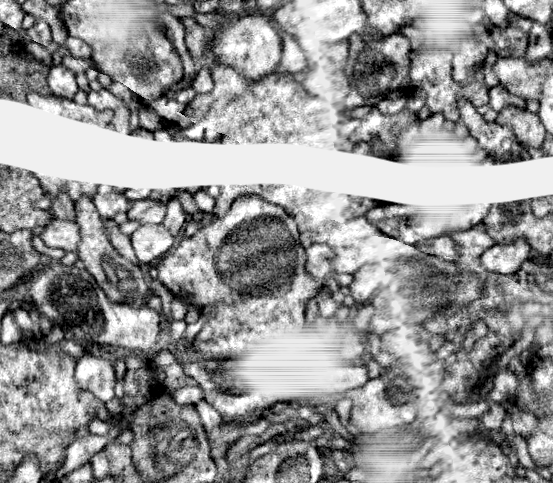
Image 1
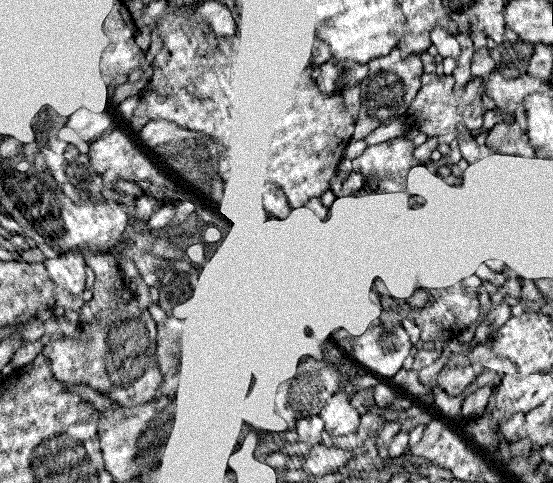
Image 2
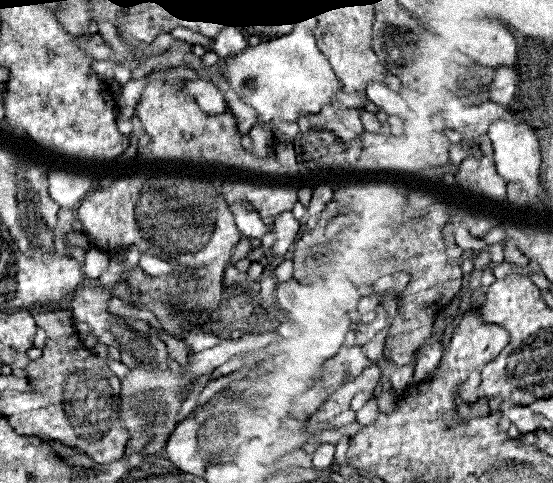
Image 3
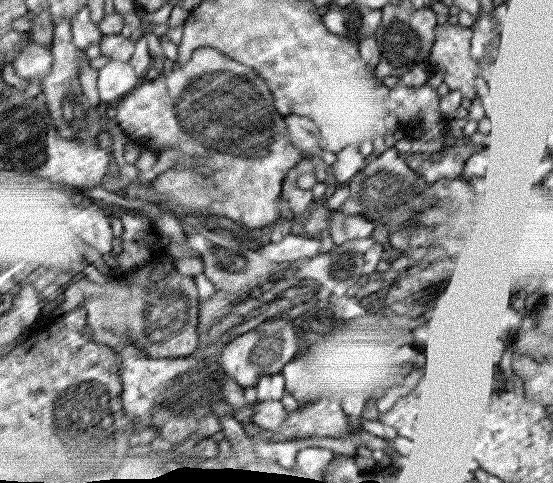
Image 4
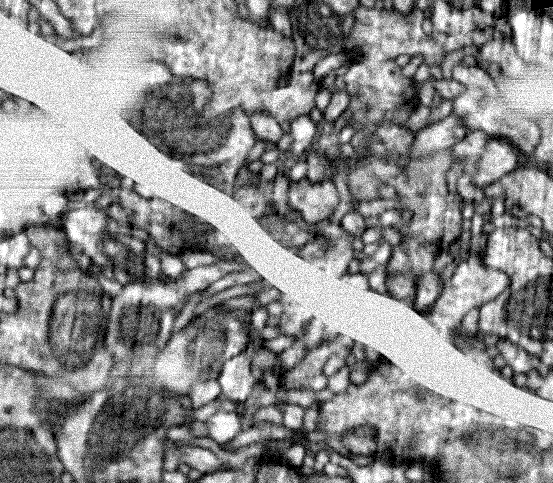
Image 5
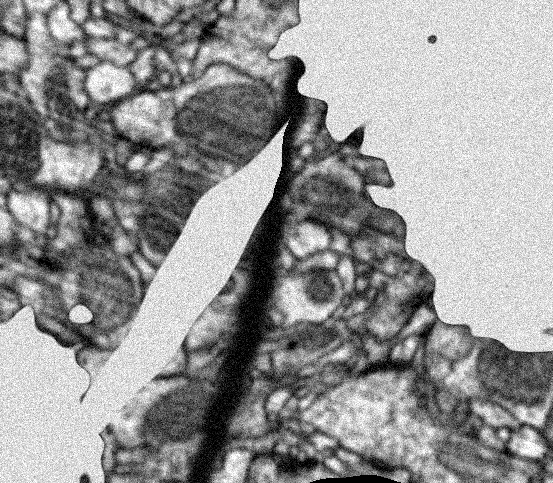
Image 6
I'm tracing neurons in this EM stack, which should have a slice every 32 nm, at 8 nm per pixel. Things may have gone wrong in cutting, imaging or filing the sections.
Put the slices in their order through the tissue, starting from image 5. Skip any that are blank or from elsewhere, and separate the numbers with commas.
5, 3, 2, 6, 4, 1

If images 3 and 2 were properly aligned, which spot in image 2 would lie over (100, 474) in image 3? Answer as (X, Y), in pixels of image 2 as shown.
(129, 419)

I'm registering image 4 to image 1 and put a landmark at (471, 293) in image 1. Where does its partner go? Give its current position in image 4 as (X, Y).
(441, 219)

